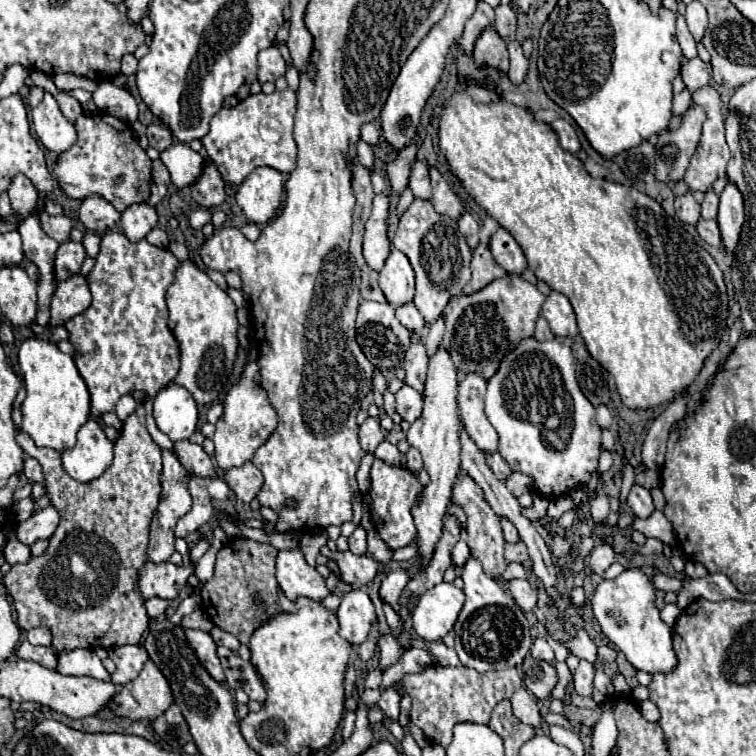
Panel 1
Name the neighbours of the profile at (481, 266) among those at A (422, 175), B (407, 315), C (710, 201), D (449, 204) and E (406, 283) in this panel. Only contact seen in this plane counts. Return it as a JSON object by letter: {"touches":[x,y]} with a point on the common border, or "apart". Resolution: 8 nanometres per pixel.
{"A":"apart","B":"apart","C":"apart","D":"apart","E":"apart"}

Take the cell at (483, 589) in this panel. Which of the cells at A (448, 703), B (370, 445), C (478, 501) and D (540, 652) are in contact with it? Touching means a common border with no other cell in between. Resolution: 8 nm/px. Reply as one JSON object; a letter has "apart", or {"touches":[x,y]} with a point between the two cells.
{"A":{"touches":[490,671]},"B":"apart","C":{"touches":[483,568]},"D":{"touches":[531,644]}}

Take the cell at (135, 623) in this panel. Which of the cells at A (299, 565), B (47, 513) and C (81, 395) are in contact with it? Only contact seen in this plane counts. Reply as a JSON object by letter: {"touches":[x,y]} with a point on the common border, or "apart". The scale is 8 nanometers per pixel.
{"A":"apart","B":{"touches":[59,520]},"C":{"touches":[38,445]}}

